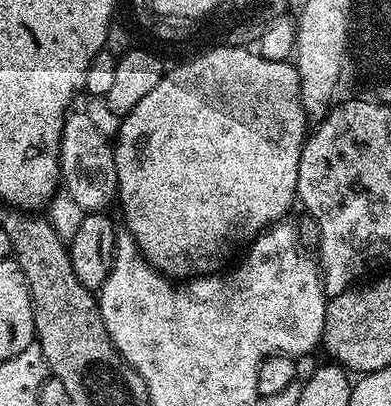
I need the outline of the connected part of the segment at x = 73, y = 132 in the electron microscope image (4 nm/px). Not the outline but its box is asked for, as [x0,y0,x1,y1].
[60,112,118,212]

